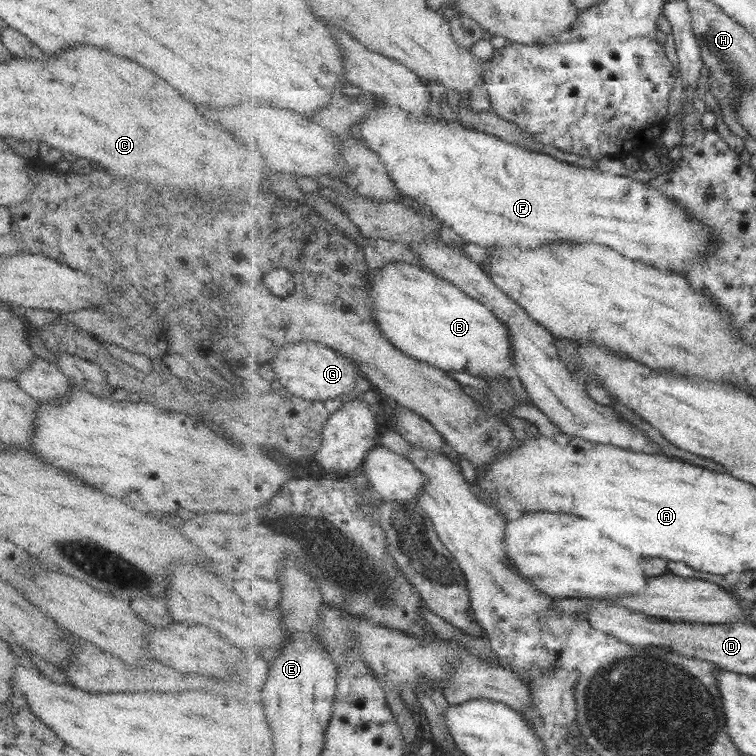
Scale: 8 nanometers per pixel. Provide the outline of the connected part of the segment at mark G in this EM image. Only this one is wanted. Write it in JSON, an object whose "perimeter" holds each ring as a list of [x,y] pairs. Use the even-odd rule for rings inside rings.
{"perimeter":[[[298,341],[287,344],[279,356],[265,367],[262,377],[273,380],[274,384],[289,388],[294,395],[310,401],[338,399],[341,395],[353,392],[357,386],[357,376],[361,373],[358,365],[343,353],[326,344],[315,341]],[[273,364],[273,366],[271,366]],[[277,380],[277,382],[275,382]]]}

